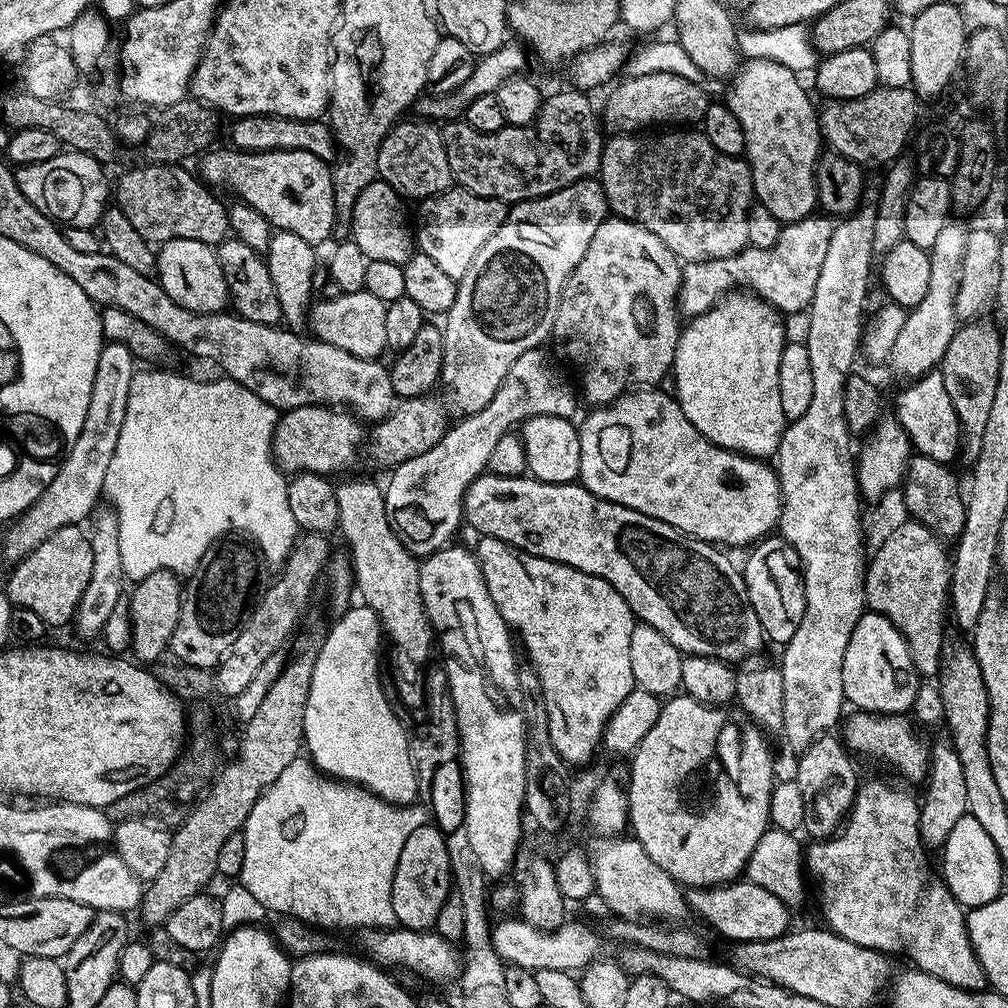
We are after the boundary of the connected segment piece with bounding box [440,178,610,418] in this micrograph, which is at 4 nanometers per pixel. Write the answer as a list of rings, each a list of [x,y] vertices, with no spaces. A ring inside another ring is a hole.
[[[599,179],[579,180],[554,194],[546,194],[537,200],[521,200],[509,207],[508,217],[498,226],[494,238],[474,254],[474,262],[456,285],[454,306],[443,317],[444,353],[440,384],[448,391],[446,407],[453,417],[473,416],[498,394],[506,370],[526,354],[526,350],[539,348],[551,337],[554,314],[558,314],[558,302],[562,298],[564,283],[570,278],[574,266],[582,262],[590,238],[598,226],[609,219],[608,199]]]

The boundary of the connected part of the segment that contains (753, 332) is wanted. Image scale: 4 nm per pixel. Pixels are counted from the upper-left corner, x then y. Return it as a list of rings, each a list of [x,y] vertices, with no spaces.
[[[733,290],[708,312],[691,317],[683,325],[670,373],[671,379],[676,379],[674,395],[682,414],[720,448],[757,458],[775,457],[786,427],[778,390],[778,362],[782,362],[785,343],[784,316],[747,290]]]

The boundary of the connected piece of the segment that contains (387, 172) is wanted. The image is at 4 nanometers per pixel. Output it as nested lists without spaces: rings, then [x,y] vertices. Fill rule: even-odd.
[[[405,119],[388,131],[387,138],[380,144],[378,150],[378,176],[385,184],[390,185],[400,197],[408,199],[409,196],[413,202],[419,202],[428,199],[430,196],[436,196],[439,192],[448,191],[449,188],[453,187],[454,181],[450,170],[450,162],[446,158],[443,131],[427,119],[415,119]]]

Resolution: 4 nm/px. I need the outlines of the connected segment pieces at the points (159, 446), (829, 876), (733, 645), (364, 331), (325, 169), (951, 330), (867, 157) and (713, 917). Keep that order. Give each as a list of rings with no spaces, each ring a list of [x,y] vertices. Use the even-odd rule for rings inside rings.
[[[140,370],[130,382],[130,402],[126,402],[126,422],[122,422],[122,438],[118,438],[118,447],[114,449],[114,458],[110,461],[110,470],[106,470],[104,483],[104,496],[112,503],[109,504],[111,511],[115,512],[118,518],[118,550],[122,550],[122,570],[129,581],[141,580],[146,578],[146,574],[154,574],[158,570],[177,574],[195,573],[215,545],[212,543],[227,532],[245,532],[253,540],[251,543],[258,549],[265,565],[284,565],[294,546],[298,529],[294,522],[294,513],[290,511],[290,502],[286,499],[288,480],[272,458],[272,435],[276,432],[278,410],[258,394],[246,390],[246,386],[242,386],[238,381],[219,379],[191,380],[190,377],[179,376],[176,372]]]
[[[868,780],[856,789],[856,801],[852,803],[852,810],[848,813],[846,823],[835,834],[817,839],[806,848],[806,872],[809,877],[816,879],[816,888],[820,891],[820,912],[824,915],[823,923],[829,932],[838,934],[850,942],[858,942],[858,946],[873,948],[885,954],[892,952],[908,951],[912,955],[911,963],[920,968],[926,974],[934,978],[942,978],[942,982],[950,982],[950,986],[965,988],[971,992],[979,992],[988,984],[988,976],[984,973],[984,967],[979,958],[976,957],[974,946],[968,937],[968,922],[966,912],[961,904],[955,900],[944,882],[932,884],[932,872],[928,869],[928,856],[924,839],[920,837],[920,804],[918,796],[911,792],[903,783],[891,784],[888,780]]]
[[[531,474],[478,476],[464,495],[463,519],[480,536],[493,536],[523,552],[557,560],[610,582],[637,621],[658,630],[681,654],[709,656],[736,666],[763,653],[760,651],[766,645],[766,637],[762,622],[758,622],[758,614],[750,606],[743,571],[732,565],[731,558],[724,553],[727,551],[687,536],[666,522],[658,522],[658,518],[598,498],[579,482],[551,484],[535,480]]]
[[[367,291],[341,292],[338,296],[317,299],[310,308],[310,328],[311,324],[316,331],[313,332],[315,339],[338,346],[338,350],[346,350],[358,358],[374,360],[383,357],[388,348],[386,303]]]
[[[231,146],[213,147],[203,153],[204,161],[200,164],[199,175],[209,185],[221,184],[236,195],[237,201],[254,206],[262,218],[272,223],[273,229],[290,234],[298,234],[313,246],[327,238],[336,228],[336,211],[334,210],[334,194],[332,193],[332,168],[322,159],[306,150],[270,150],[269,152],[242,152]]]
[[[960,218],[949,219],[948,224],[942,226],[934,246],[928,249],[930,290],[926,290],[926,298],[908,312],[902,334],[898,334],[898,342],[894,342],[890,365],[898,375],[908,376],[904,378],[924,376],[933,371],[946,354],[946,346],[950,346],[950,338],[954,338],[958,327],[956,295],[962,282],[962,261],[966,258],[966,238],[970,228],[956,219]]]
[[[878,86],[870,94],[866,94],[857,100],[833,100],[825,103],[823,105],[825,108],[821,107],[819,109],[820,135],[823,143],[831,151],[838,153],[840,156],[850,158],[858,165],[868,166],[868,163],[873,160],[874,163],[884,166],[897,159],[903,153],[900,151],[903,150],[904,143],[907,140],[909,143],[910,137],[917,127],[916,104],[918,105],[918,97],[911,87],[885,88]]]
[[[747,878],[711,888],[694,888],[687,893],[686,903],[693,913],[697,912],[710,927],[728,942],[741,940],[773,940],[789,931],[789,905],[784,904],[770,890],[754,886]]]

